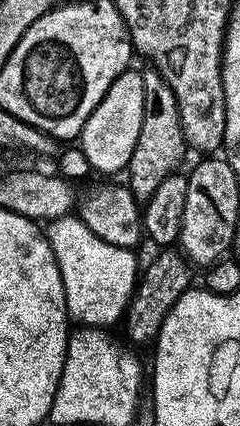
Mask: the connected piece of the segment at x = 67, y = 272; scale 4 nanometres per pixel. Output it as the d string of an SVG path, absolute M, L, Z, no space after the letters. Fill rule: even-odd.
M70 214L47 224L47 239L57 259L59 274L63 278L65 308L70 321L87 328L108 329L122 319L125 309L139 279L137 252L121 248L97 238L81 220L80 215Z

